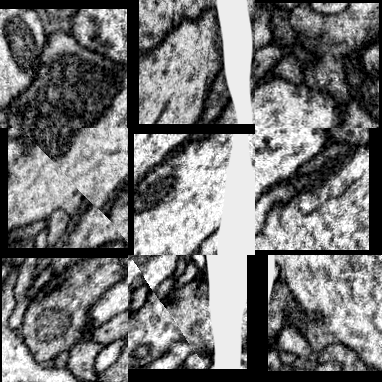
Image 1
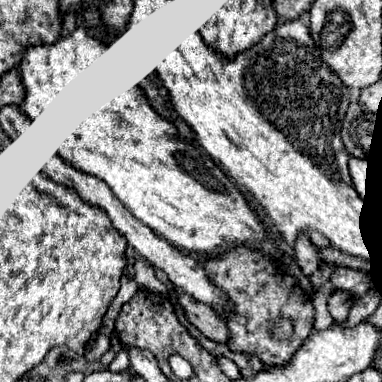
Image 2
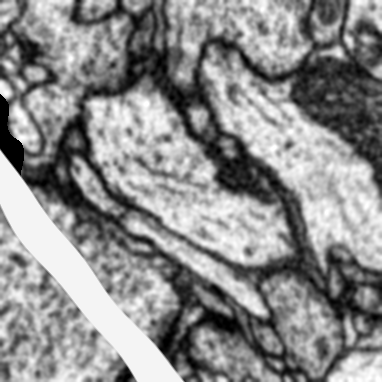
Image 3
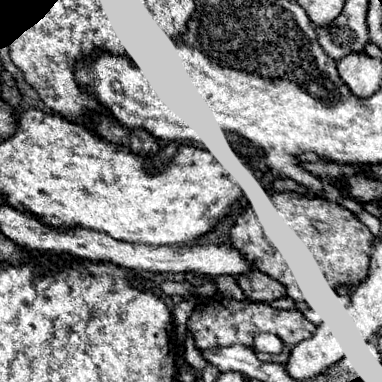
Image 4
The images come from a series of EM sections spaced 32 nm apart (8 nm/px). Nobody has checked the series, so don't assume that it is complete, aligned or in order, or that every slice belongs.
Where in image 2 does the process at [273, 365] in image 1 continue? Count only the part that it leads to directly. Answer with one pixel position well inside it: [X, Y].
[121, 362]

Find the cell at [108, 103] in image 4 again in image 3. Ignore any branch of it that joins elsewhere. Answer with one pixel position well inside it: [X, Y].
[342, 129]

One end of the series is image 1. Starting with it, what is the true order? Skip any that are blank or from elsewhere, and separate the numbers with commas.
1, 2, 3, 4

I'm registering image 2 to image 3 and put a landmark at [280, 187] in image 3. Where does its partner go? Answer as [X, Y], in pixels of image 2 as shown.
[233, 181]

